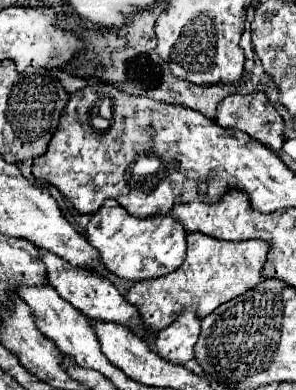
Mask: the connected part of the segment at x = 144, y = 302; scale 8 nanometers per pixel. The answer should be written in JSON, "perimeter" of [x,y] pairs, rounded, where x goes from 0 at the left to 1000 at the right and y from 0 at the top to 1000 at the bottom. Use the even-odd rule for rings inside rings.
{"perimeter":[[[689,600],[628,605],[628,662],[601,692],[547,713],[473,718],[419,759],[432,779],[466,790],[480,831],[520,856],[581,831],[628,790],[655,785],[669,815],[696,815],[723,790],[824,754],[858,738],[892,713],[878,708],[892,667],[905,651],[905,626],[885,615],[824,615],[824,621],[743,621]]]}

